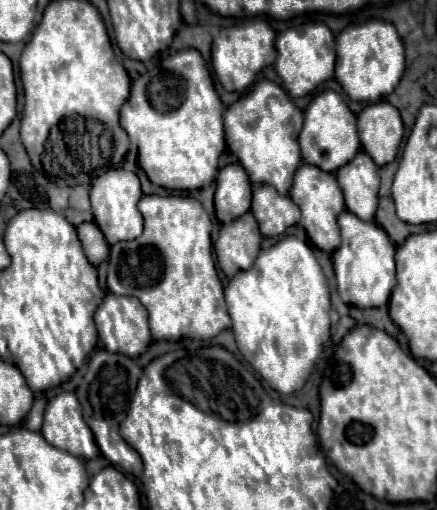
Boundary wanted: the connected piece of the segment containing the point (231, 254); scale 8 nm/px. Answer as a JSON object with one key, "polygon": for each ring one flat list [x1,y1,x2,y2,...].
{"polygon":[[251,212,239,216,237,220,223,224,219,238,215,242,217,264,227,278,235,276,239,270,251,268,261,246,261,232,257,220]]}

